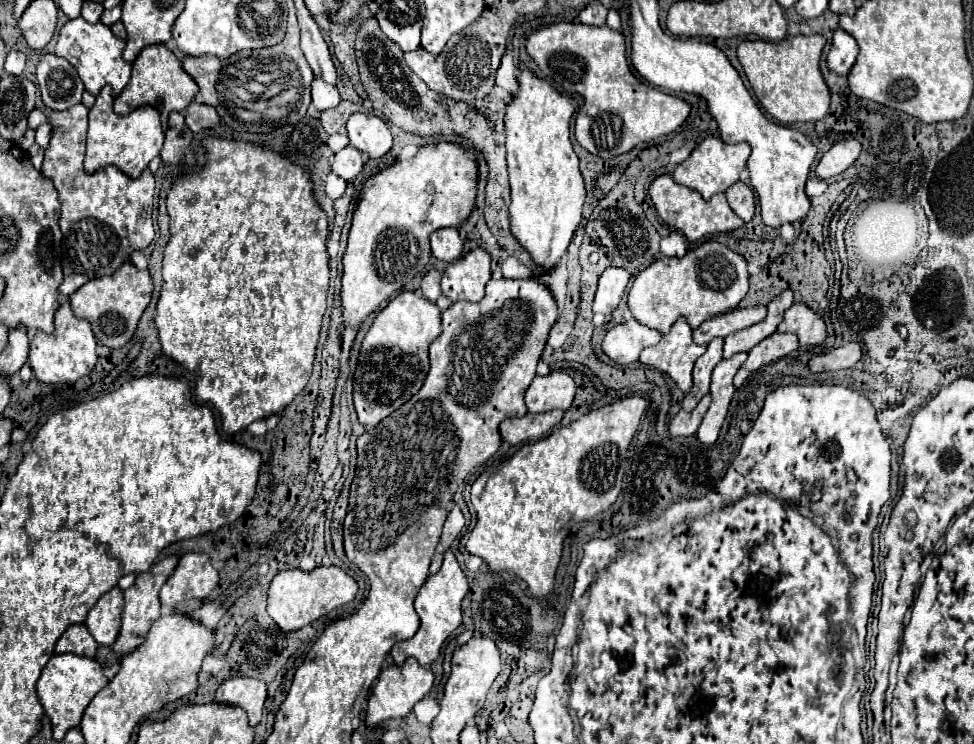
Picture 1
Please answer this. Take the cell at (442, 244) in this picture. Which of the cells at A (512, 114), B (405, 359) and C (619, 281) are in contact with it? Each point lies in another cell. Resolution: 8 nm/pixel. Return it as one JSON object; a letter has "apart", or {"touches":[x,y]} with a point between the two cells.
{"A":"apart","B":"apart","C":"apart"}

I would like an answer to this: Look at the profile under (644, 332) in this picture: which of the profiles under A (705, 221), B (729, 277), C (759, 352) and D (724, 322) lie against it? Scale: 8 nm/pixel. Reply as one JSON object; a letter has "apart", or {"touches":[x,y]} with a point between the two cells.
{"A":"apart","B":{"touches":[647,326]},"C":"apart","D":"apart"}

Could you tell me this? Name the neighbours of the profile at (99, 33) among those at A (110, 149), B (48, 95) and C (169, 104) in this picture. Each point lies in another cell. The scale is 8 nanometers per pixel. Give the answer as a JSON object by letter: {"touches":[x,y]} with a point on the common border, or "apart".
{"A":{"touches":[110,90]},"B":{"touches":[73,67]},"C":{"touches":[127,82]}}

